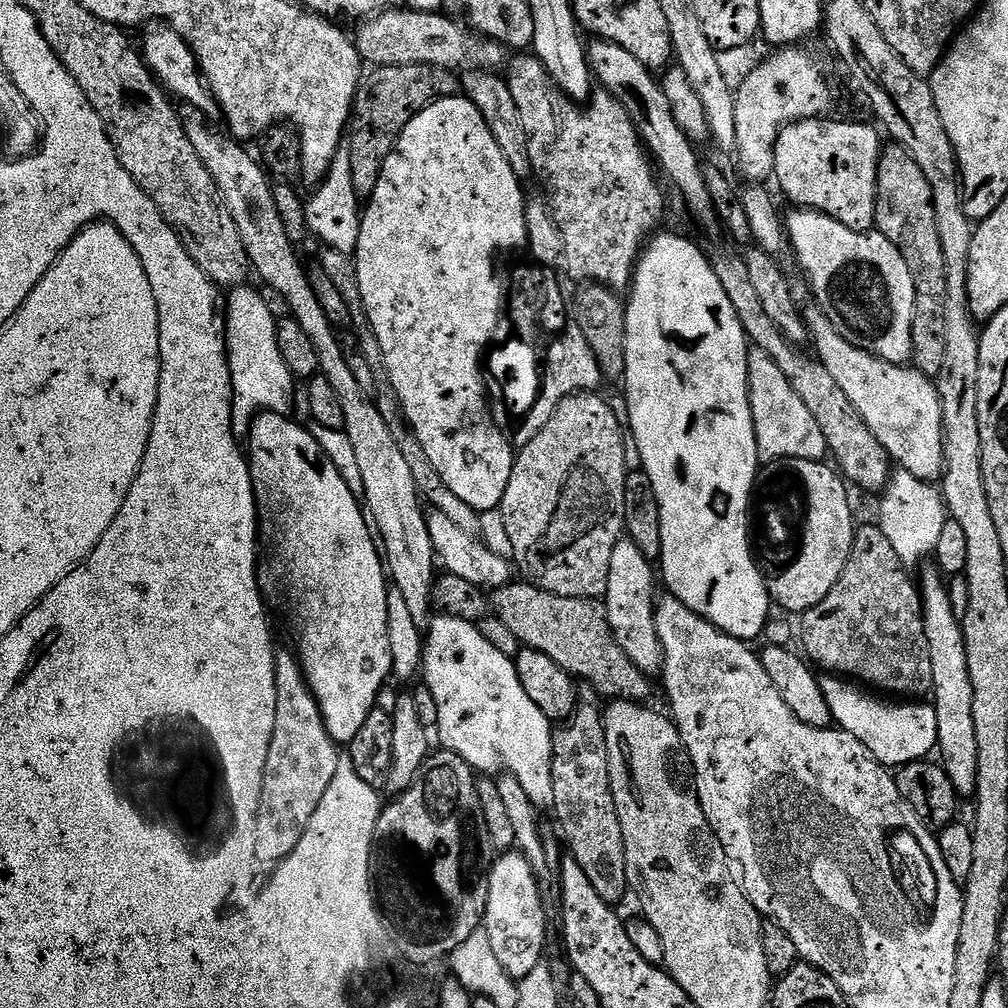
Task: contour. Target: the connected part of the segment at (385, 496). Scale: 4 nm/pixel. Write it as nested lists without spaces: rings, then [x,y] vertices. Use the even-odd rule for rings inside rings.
[[[184,106],[179,109],[179,113],[184,122],[186,138],[190,138],[190,146],[194,146],[194,151],[197,152],[198,158],[202,158],[206,170],[210,170],[210,178],[214,178],[226,202],[226,210],[230,210],[230,218],[234,218],[238,234],[242,234],[242,246],[246,246],[251,271],[260,275],[260,284],[263,287],[276,290],[289,302],[291,319],[296,320],[298,326],[302,326],[318,353],[319,375],[325,376],[338,394],[346,417],[343,432],[349,436],[350,443],[354,446],[365,486],[362,500],[374,525],[375,535],[382,545],[387,575],[391,583],[398,590],[402,590],[406,603],[410,605],[410,615],[414,617],[414,622],[418,622],[420,629],[427,629],[434,612],[432,588],[438,579],[438,561],[434,546],[430,542],[422,493],[416,489],[414,474],[410,474],[410,465],[406,463],[406,457],[398,451],[398,442],[394,442],[390,426],[386,426],[382,414],[378,414],[373,393],[362,390],[361,384],[350,371],[345,345],[340,345],[340,340],[336,337],[337,329],[330,322],[330,318],[326,318],[322,302],[318,302],[318,294],[312,289],[309,269],[306,270],[300,265],[300,260],[296,257],[297,249],[286,236],[277,203],[274,202],[274,184],[263,163],[257,157],[255,160],[244,149],[247,147],[243,143],[219,136],[208,125],[208,120],[204,117],[207,115],[201,109]]]

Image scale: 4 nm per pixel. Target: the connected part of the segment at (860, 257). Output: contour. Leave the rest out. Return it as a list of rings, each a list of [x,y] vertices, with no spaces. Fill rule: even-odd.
[[[792,210],[786,216],[788,244],[796,251],[796,260],[812,287],[815,307],[820,308],[830,318],[834,330],[846,338],[846,342],[854,342],[862,350],[874,354],[891,364],[907,365],[912,358],[912,325],[896,324],[896,312],[911,313],[912,310],[912,275],[898,258],[894,247],[881,232],[855,232],[842,222],[830,218],[821,212],[811,210]]]

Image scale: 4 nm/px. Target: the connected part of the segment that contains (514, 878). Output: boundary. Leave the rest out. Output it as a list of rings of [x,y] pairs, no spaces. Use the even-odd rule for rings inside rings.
[[[518,850],[497,855],[490,873],[490,898],[482,927],[489,932],[491,949],[502,962],[506,974],[519,982],[534,966],[545,959],[544,943],[548,940],[548,916],[540,897],[541,881],[536,879],[530,862]]]

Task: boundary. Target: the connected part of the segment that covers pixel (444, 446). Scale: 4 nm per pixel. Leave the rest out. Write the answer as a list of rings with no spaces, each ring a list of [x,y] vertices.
[[[464,94],[436,100],[408,123],[406,130],[402,130],[390,158],[386,158],[386,166],[382,166],[378,186],[374,186],[374,194],[363,209],[354,253],[362,302],[366,306],[370,326],[374,326],[374,334],[378,334],[382,358],[386,362],[386,370],[394,386],[394,392],[398,394],[404,419],[418,438],[418,442],[422,442],[422,450],[426,450],[430,466],[438,470],[444,485],[454,494],[458,494],[458,498],[462,498],[466,506],[481,514],[495,513],[499,509],[502,494],[506,494],[506,482],[510,482],[514,463],[514,448],[510,440],[500,440],[500,436],[496,436],[496,432],[492,432],[492,428],[484,424],[480,405],[480,380],[476,380],[476,356],[480,356],[480,344],[488,340],[488,332],[492,332],[492,324],[496,324],[496,307],[500,305],[500,284],[496,284],[496,276],[492,276],[492,252],[496,252],[496,248],[509,248],[511,244],[520,244],[520,240],[528,240],[529,216],[520,216],[520,207],[526,203],[526,197],[520,188],[523,188],[522,181],[510,168],[506,155],[502,154],[501,147],[494,140],[490,127],[477,106]]]

